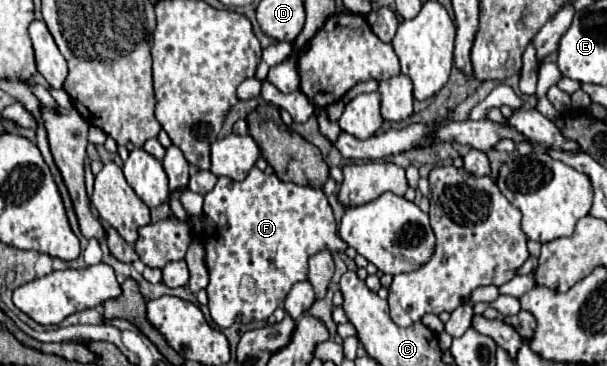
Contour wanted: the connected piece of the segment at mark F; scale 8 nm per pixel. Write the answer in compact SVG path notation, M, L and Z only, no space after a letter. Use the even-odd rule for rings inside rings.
M254 167L244 181L218 177L218 183L210 195L204 195L204 219L206 267L210 275L210 283L206 287L208 309L218 327L266 321L282 305L292 285L308 279L308 259L312 255L324 249L334 253L348 247L336 231L336 219L322 189L284 183L274 173L266 175L258 167Z

